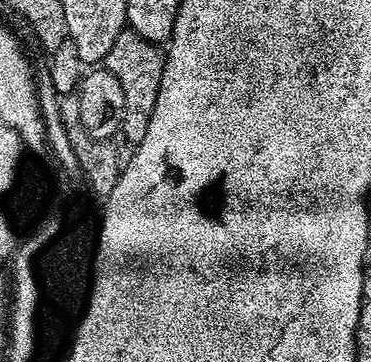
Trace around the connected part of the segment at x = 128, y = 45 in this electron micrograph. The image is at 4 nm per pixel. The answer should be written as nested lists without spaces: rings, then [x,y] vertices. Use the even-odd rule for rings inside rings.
[[[124,29],[112,41],[104,60],[105,70],[120,81],[124,88],[124,113],[122,114],[121,138],[126,138],[130,145],[137,145],[144,139],[148,121],[152,121],[152,109],[156,105],[156,93],[160,93],[160,77],[164,73],[166,56],[163,48],[157,43],[148,41],[135,31]]]

